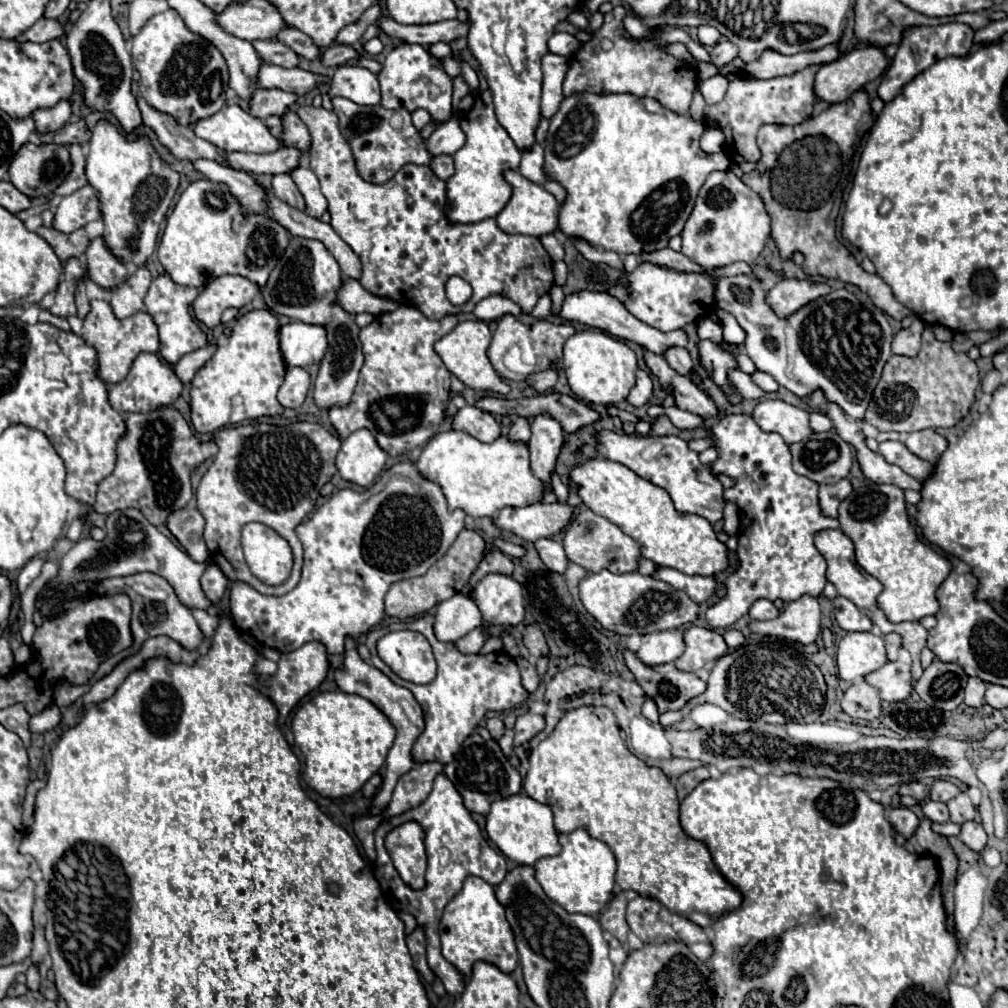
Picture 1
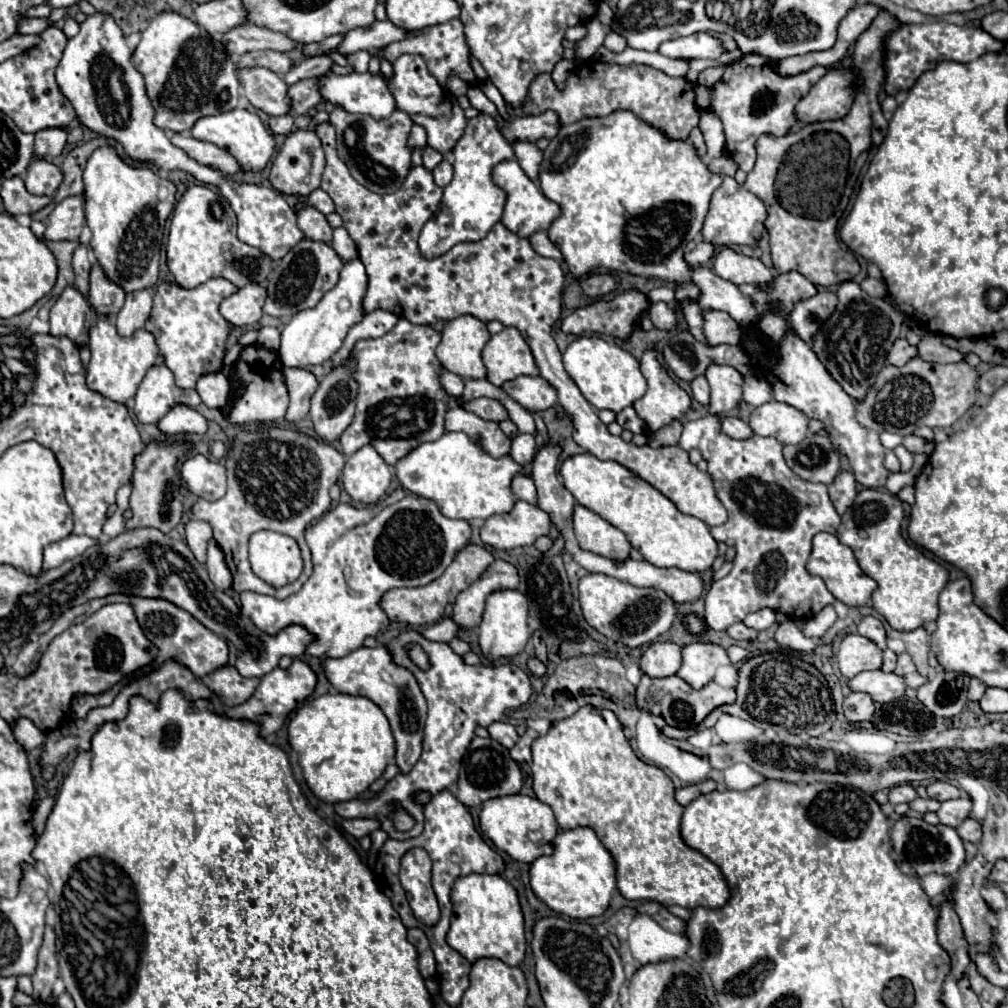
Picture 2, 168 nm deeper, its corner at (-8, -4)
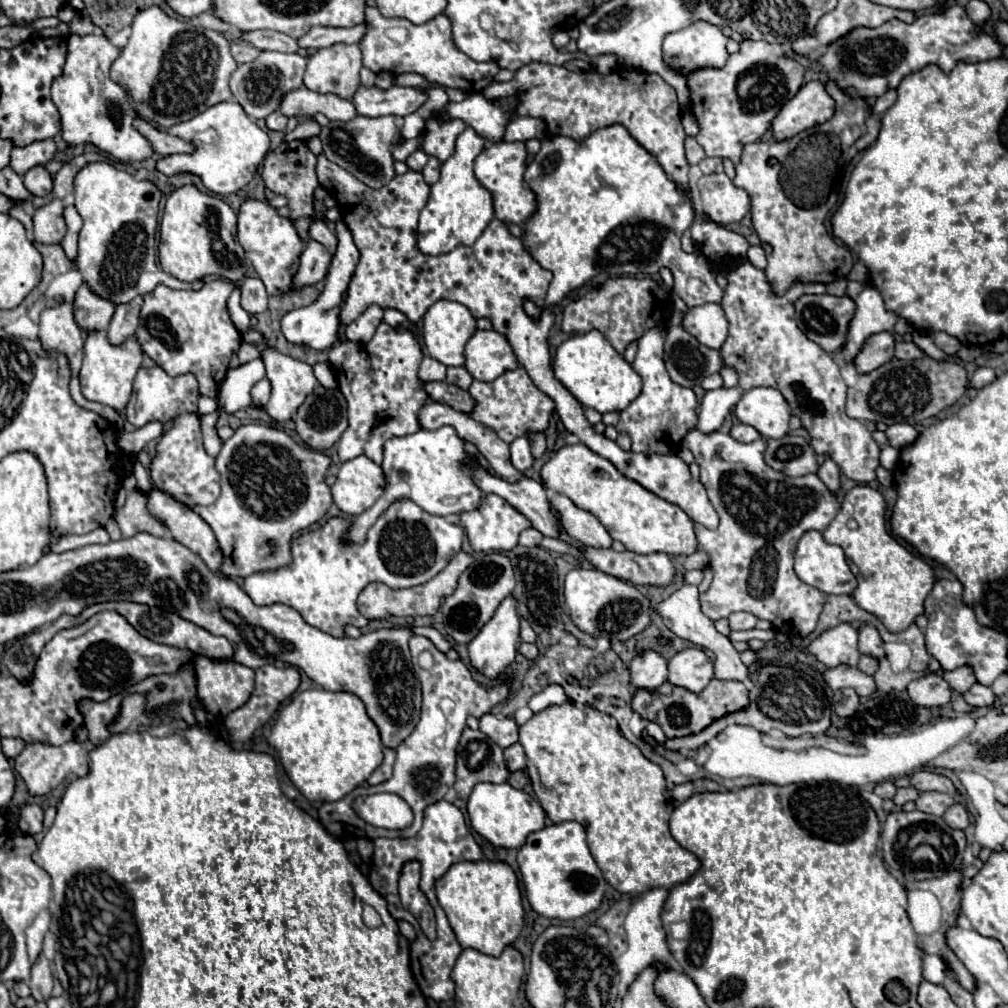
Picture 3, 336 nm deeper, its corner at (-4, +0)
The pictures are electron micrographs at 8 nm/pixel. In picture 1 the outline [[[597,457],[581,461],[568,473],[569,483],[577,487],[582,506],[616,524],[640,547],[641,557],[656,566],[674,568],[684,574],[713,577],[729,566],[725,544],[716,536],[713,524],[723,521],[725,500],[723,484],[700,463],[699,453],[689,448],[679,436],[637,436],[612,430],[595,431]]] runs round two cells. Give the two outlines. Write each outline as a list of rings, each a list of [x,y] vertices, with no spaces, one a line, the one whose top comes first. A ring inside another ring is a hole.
[[[603,429],[595,431],[595,450],[599,457],[619,462],[644,480],[666,490],[678,512],[703,516],[711,525],[723,521],[723,484],[718,477],[712,476],[709,467],[700,463],[699,453],[692,451],[679,436],[630,436]]]
[[[599,456],[590,458],[590,460],[581,461],[573,466],[568,473],[568,479],[569,483],[573,483],[577,487],[575,496],[580,496],[582,506],[607,518],[612,524],[616,524],[624,534],[630,536],[638,544],[641,557],[654,562],[656,566],[674,568],[684,574],[710,577],[723,572],[729,566],[729,550],[716,537],[713,526],[706,518],[697,516],[697,514],[678,512],[666,490],[644,480],[619,462]]]

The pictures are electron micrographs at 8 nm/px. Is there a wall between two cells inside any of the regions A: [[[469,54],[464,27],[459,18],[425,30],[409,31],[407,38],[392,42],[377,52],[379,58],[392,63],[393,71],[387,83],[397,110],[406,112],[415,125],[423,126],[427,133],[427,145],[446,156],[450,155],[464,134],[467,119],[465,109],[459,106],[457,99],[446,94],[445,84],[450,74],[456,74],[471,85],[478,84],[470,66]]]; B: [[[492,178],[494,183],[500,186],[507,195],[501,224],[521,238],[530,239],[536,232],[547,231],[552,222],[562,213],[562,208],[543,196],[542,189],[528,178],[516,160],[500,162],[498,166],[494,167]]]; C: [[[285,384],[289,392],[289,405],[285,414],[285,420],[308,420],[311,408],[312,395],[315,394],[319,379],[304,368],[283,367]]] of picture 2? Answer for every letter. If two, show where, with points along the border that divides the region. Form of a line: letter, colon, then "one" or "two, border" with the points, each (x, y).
A: two, border (392, 63), (402, 53), (418, 54), (425, 61), (429, 73), (444, 87)
B: one
C: one

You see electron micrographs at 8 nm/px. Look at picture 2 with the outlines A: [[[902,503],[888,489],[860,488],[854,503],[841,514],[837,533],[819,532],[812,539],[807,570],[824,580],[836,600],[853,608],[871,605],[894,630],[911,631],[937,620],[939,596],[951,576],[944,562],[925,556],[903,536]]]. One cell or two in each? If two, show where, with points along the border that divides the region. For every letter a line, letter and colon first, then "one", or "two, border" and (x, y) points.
A: two, border (835, 533), (849, 547), (859, 567), (877, 585), (871, 594), (871, 604)

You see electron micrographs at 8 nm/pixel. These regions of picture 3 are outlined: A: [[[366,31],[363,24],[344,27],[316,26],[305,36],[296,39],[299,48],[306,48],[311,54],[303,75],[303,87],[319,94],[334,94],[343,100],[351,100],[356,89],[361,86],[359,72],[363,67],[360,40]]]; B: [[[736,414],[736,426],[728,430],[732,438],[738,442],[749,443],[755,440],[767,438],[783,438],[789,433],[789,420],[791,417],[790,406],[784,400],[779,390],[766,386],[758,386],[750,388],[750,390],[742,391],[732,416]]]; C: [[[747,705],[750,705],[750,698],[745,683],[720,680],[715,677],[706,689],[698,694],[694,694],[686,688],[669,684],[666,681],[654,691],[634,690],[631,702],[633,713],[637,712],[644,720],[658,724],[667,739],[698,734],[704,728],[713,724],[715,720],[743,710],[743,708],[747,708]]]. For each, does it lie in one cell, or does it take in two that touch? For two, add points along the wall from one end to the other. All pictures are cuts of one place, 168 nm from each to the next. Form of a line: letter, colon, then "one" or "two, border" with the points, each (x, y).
A: two, border (358, 44), (336, 42), (326, 47), (316, 48), (310, 52)
B: two, border (736, 422), (751, 425), (763, 437)
C: one

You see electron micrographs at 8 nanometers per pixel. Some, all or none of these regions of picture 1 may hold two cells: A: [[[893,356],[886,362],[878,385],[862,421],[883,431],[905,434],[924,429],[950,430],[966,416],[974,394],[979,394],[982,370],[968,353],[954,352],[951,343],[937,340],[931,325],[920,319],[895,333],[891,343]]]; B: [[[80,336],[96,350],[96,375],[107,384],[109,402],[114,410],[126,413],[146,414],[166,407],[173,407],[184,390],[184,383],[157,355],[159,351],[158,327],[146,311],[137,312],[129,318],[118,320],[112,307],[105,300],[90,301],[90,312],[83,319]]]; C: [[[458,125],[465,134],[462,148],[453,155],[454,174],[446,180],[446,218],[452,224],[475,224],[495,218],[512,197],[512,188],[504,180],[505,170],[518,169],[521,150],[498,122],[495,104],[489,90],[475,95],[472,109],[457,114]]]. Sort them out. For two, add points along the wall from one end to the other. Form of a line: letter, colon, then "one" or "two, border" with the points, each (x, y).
A: two, border (925, 323), (917, 354), (912, 356), (893, 355)
B: two, border (155, 353), (150, 351), (140, 353), (133, 360), (125, 377), (121, 381), (108, 386)
C: one

